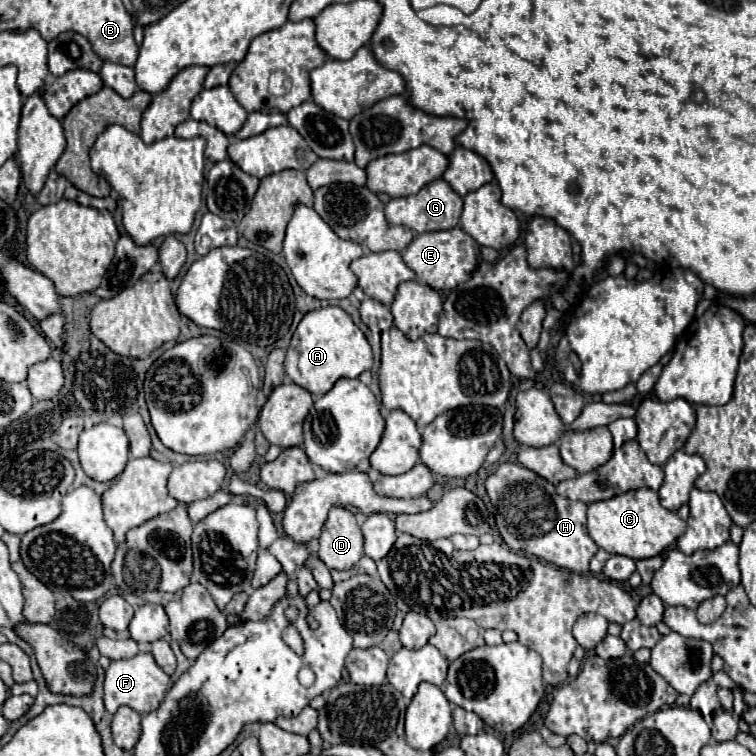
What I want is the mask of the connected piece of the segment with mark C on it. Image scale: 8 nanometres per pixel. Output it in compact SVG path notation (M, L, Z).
M649 487L633 489L615 495L605 501L589 503L587 507L587 529L597 547L609 551L611 555L625 555L631 559L647 559L665 551L677 541L677 537L687 529L687 523L677 515L661 507L657 491Z

